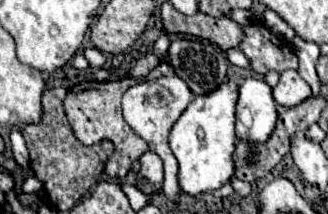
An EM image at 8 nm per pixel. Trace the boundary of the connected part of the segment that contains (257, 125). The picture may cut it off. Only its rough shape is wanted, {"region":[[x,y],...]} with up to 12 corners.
{"region":[[271,86],[239,88],[237,138],[265,144],[277,110]]}

